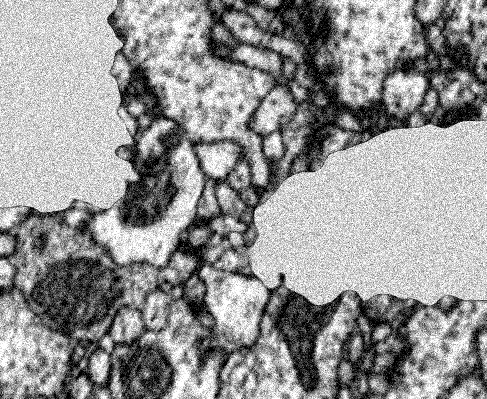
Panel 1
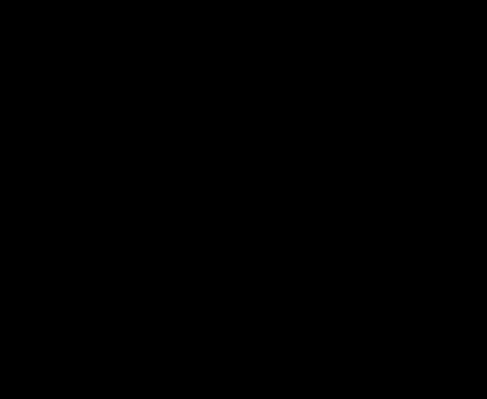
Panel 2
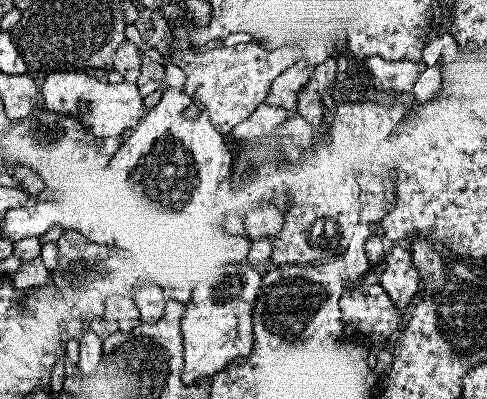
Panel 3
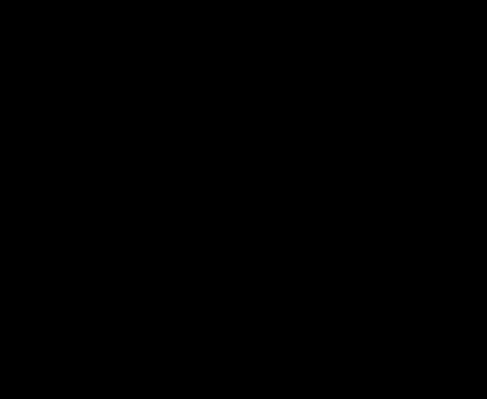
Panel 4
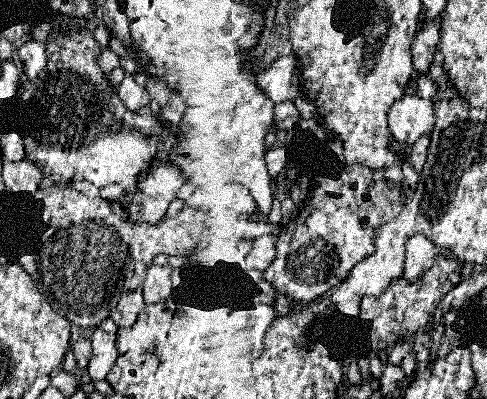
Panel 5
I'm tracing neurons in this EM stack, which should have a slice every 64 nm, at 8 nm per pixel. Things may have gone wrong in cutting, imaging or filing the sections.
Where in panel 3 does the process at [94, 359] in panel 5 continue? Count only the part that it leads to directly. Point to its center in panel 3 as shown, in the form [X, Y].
[89, 350]

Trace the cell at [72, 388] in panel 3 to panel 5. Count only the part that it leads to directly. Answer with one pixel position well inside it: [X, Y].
[82, 349]

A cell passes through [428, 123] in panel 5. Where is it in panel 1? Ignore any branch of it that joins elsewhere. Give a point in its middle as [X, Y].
[403, 92]

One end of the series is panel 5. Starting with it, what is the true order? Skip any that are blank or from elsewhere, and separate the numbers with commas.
5, 1, 3

